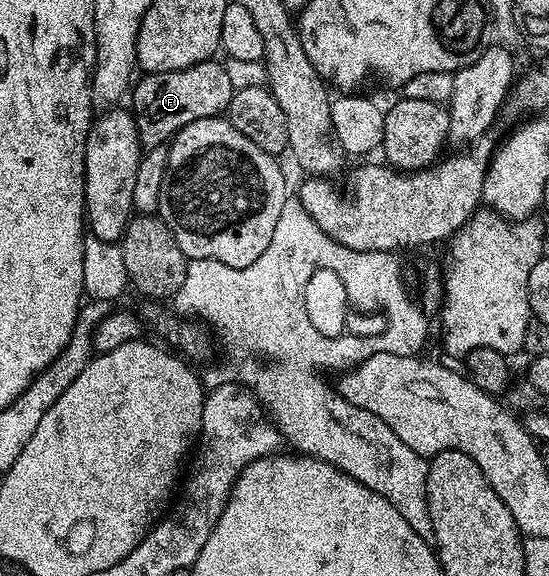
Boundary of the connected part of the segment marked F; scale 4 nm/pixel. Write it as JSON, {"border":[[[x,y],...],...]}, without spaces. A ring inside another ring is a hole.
{"border":[[[218,61],[197,63],[179,71],[165,71],[155,75],[146,73],[141,77],[143,79],[139,78],[132,87],[132,114],[138,136],[146,149],[169,144],[175,133],[192,121],[221,116],[229,108],[235,93],[225,66]]]}

